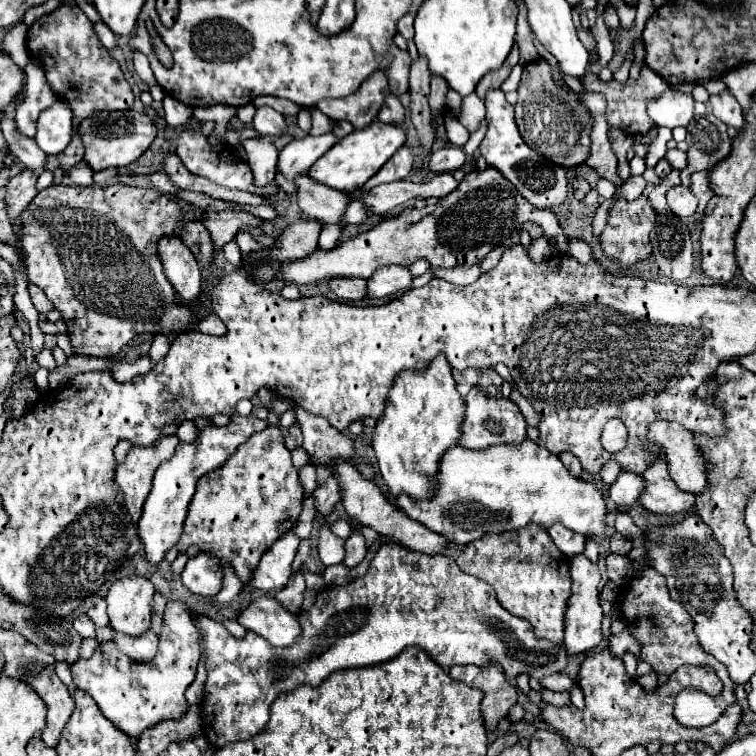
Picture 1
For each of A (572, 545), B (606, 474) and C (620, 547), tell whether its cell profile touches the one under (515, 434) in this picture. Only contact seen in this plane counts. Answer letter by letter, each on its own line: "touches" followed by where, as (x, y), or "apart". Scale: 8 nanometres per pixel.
A: apart
B: apart
C: apart

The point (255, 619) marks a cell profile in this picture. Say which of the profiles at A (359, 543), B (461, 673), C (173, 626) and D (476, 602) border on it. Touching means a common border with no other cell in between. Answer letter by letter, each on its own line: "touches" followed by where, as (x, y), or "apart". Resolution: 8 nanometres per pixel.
A: apart
B: apart
C: apart
D: touches (279, 646)

